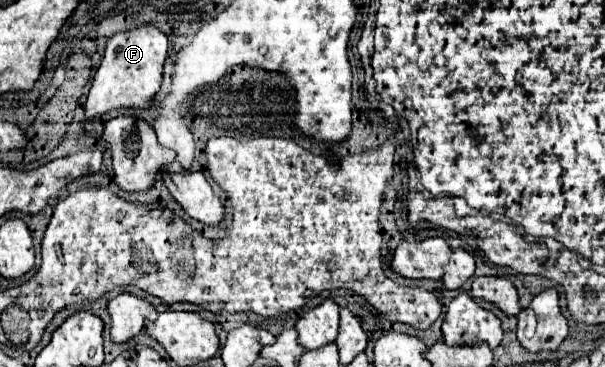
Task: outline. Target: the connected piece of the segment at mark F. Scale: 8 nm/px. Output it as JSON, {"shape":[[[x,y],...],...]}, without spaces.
{"shape":[[[139,26],[109,38],[101,66],[93,76],[93,84],[85,104],[87,120],[101,120],[113,110],[139,108],[147,110],[161,92],[163,66],[167,58],[167,36],[153,26]]]}

